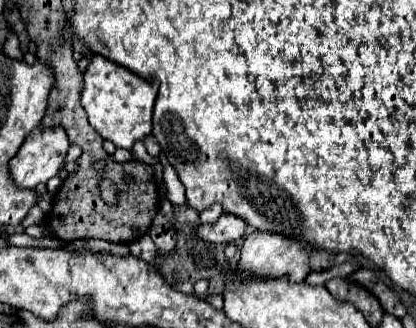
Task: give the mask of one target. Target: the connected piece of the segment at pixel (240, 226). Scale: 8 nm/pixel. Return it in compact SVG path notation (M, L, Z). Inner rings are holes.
M221 214L221 218L211 226L199 226L195 230L197 240L205 240L209 244L229 244L243 238L247 232L247 224L231 214Z

